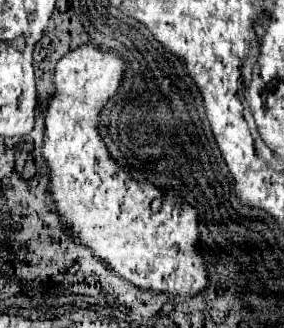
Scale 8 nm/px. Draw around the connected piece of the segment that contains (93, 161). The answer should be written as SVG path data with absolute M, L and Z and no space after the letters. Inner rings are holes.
M86 44L86 46L80 46L78 50L66 54L64 58L58 60L56 64L56 74L54 74L54 86L56 86L56 94L52 96L52 100L48 102L48 108L46 108L46 140L44 140L44 146L42 146L42 156L44 160L48 162L48 168L50 168L50 198L58 204L58 210L60 210L60 218L62 222L68 224L68 230L74 232L74 240L90 250L94 250L94 254L100 258L102 264L108 264L118 276L126 278L128 282L132 282L134 286L140 286L140 288L150 288L150 290L156 290L156 292L166 292L170 296L194 296L196 292L204 290L206 288L206 268L202 264L202 256L198 254L198 224L196 224L196 212L190 210L186 214L174 214L174 208L160 208L156 210L156 196L160 196L160 190L154 188L152 184L140 184L136 180L130 178L130 174L126 174L122 168L116 166L116 162L110 158L104 142L100 140L96 128L98 128L98 112L100 108L104 108L104 104L108 102L108 98L112 98L120 86L120 78L122 78L122 60L114 54L104 54L102 50L98 50L96 46L92 44Z

